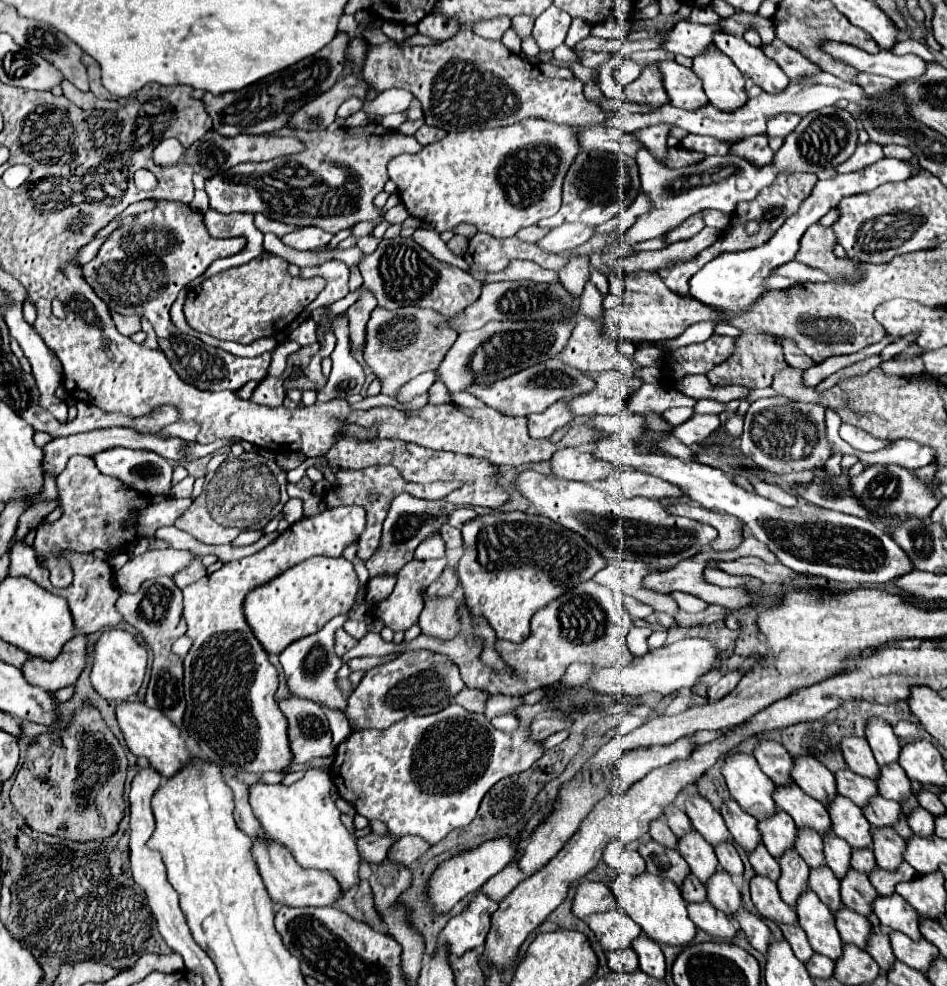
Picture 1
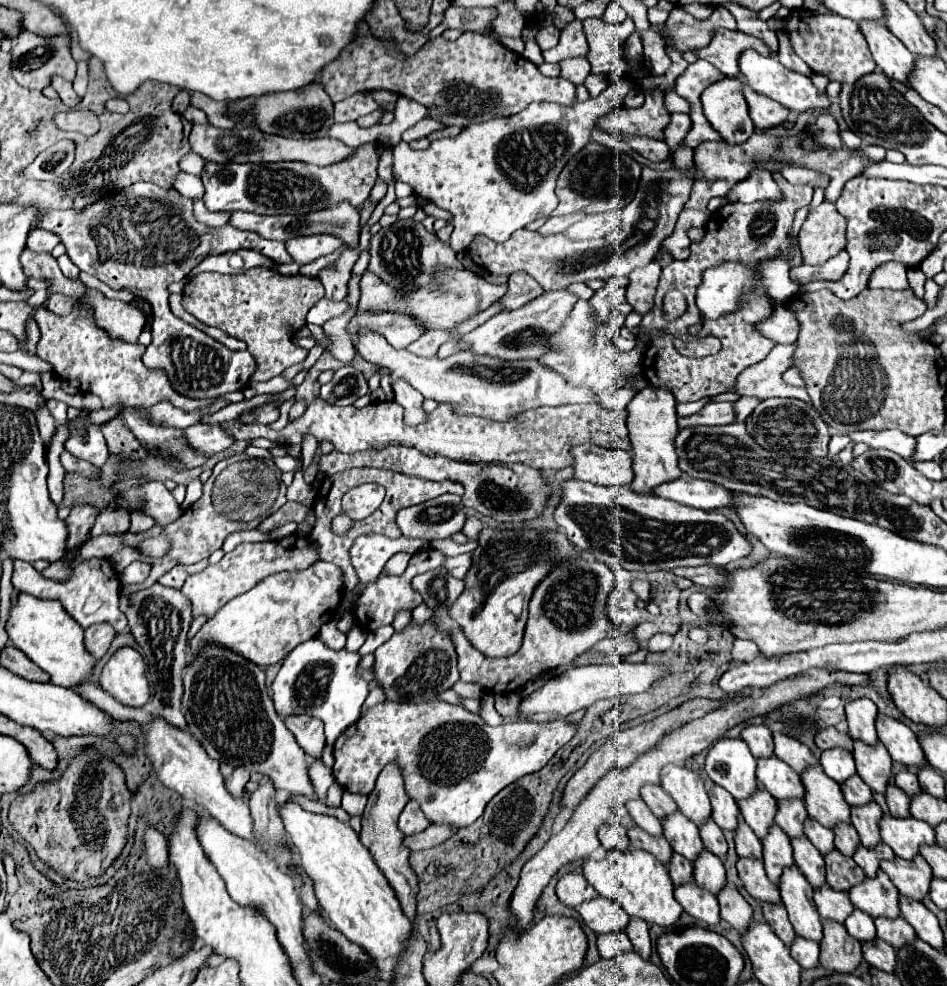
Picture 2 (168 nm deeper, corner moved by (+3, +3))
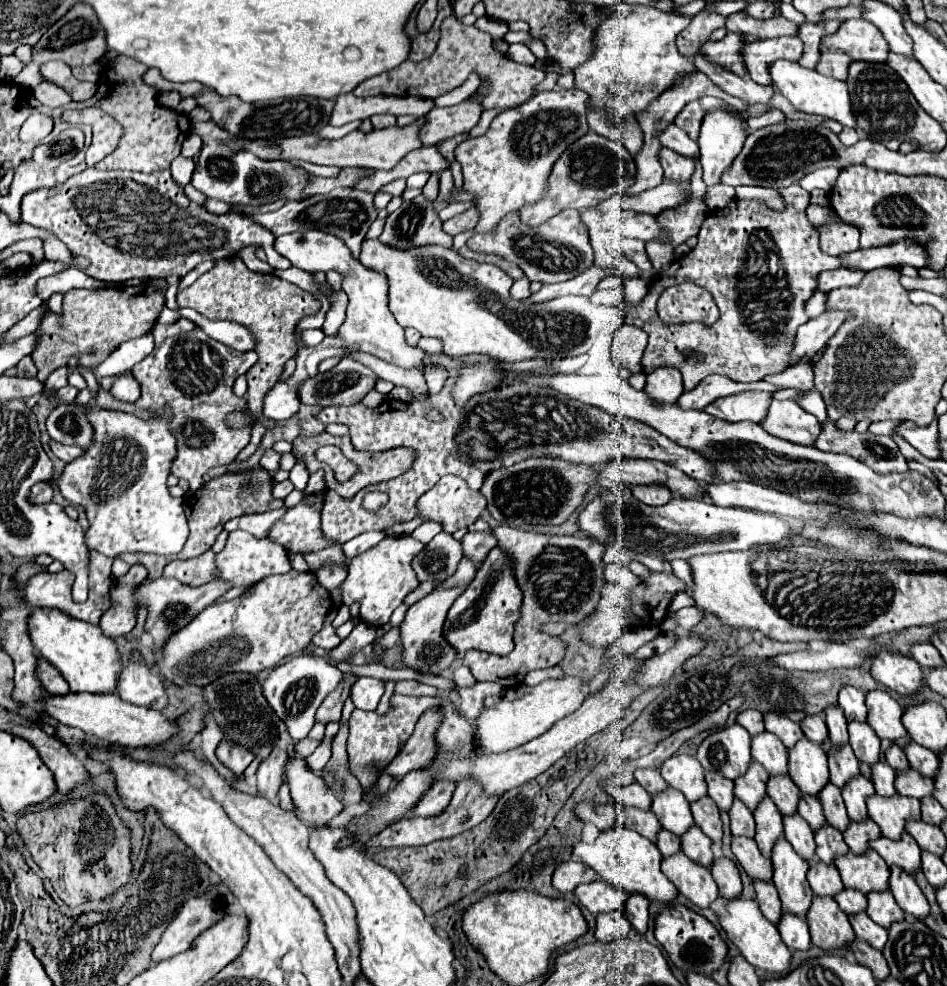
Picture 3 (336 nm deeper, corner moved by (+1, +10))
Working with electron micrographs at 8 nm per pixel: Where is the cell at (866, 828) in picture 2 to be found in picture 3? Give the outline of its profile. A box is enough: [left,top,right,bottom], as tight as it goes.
[842,774,874,820]

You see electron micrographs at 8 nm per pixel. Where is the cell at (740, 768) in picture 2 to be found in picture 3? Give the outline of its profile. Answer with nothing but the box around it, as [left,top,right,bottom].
[696,726,750,780]

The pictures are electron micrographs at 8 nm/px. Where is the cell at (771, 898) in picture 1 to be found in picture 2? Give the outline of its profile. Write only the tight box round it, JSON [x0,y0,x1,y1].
[736,857,780,903]

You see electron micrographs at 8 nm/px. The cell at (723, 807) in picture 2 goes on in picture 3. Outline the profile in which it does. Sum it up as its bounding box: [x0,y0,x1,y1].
[706,772,734,812]

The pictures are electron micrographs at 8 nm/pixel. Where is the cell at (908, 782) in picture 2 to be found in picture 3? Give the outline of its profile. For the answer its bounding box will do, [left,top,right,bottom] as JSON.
[886,746,910,772]

